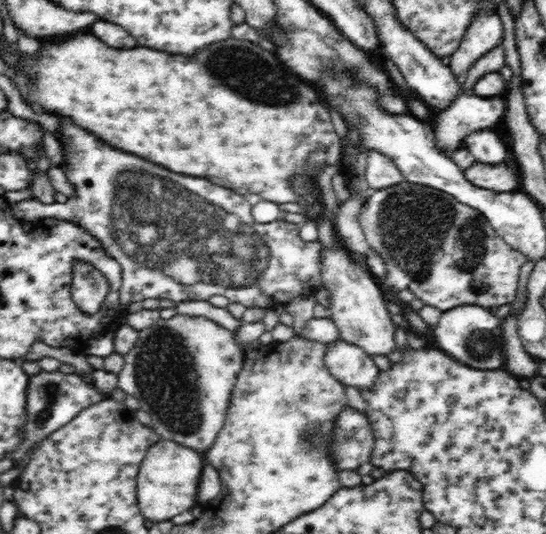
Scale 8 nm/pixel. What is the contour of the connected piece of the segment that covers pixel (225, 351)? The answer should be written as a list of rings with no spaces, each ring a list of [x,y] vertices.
[[[176,314],[170,319],[160,318],[158,321],[154,322],[154,325],[151,325],[146,329],[141,329],[134,347],[132,347],[132,349],[124,355],[124,359],[124,367],[117,375],[117,387],[130,395],[133,395],[139,401],[140,409],[150,414],[151,425],[155,432],[163,439],[175,441],[180,445],[184,445],[184,447],[194,449],[194,451],[206,453],[209,447],[212,447],[219,431],[224,425],[229,403],[231,401],[231,393],[233,392],[233,387],[237,382],[238,374],[241,372],[243,367],[243,351],[234,341],[233,333],[230,330],[218,325],[218,322],[210,320],[210,318],[202,316],[190,317],[187,315]]]

